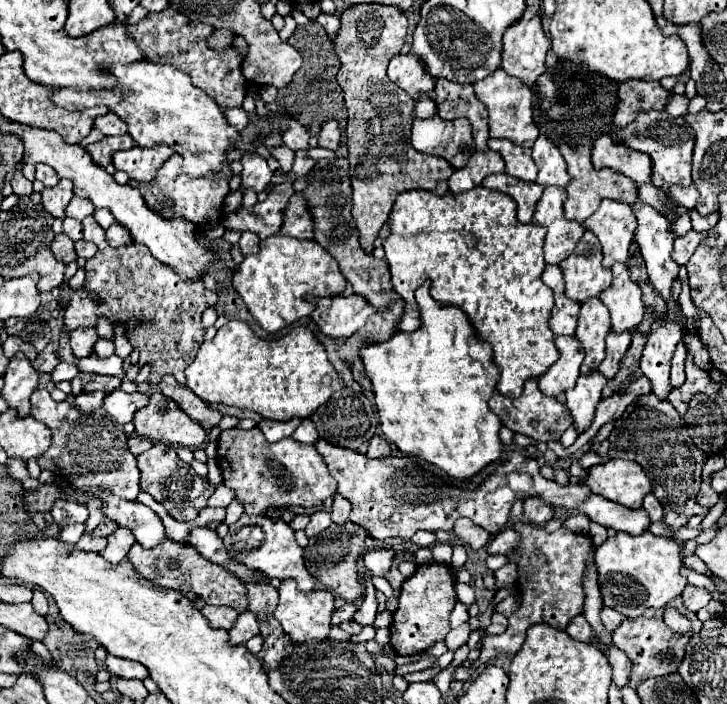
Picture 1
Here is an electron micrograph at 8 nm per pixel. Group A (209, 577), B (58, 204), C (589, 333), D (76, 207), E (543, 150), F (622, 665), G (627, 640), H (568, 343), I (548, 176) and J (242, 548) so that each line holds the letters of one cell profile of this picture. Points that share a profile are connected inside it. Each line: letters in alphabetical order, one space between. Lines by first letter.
A
B
C
D
E I
F
G
H
J

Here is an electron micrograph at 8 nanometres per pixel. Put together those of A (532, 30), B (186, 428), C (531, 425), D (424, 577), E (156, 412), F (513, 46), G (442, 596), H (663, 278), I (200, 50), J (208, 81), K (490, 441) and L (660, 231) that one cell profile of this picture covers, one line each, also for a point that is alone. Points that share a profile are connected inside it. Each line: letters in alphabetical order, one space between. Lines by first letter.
A F
B E
C
D G
H L
I J
K

